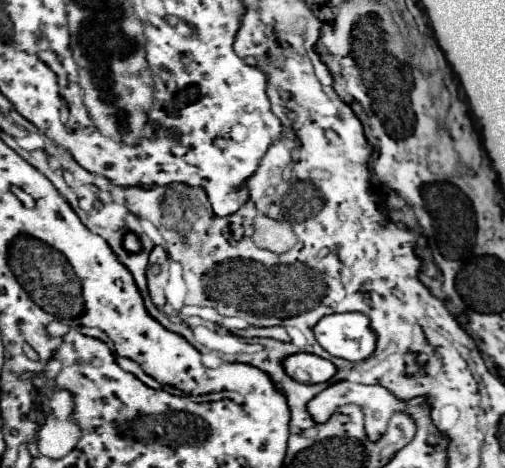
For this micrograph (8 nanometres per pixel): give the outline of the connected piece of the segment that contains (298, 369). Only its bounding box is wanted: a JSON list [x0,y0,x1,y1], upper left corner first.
[283,353,335,383]

